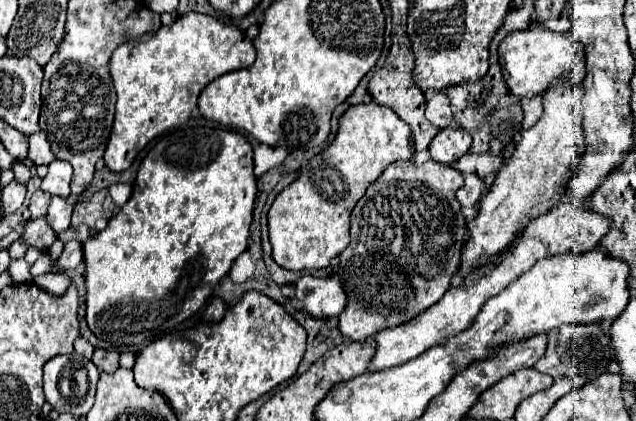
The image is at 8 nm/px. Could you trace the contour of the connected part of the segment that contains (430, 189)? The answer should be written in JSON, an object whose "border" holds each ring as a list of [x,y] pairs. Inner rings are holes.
{"border":[[[398,160],[368,186],[352,210],[352,240],[340,254],[336,268],[348,296],[346,310],[338,316],[338,328],[348,340],[362,342],[380,330],[400,326],[446,294],[452,276],[460,268],[464,246],[466,220],[456,200],[456,190],[462,184],[464,178],[458,170],[434,160],[424,164]],[[404,248],[408,248],[410,260],[402,266]]]}

